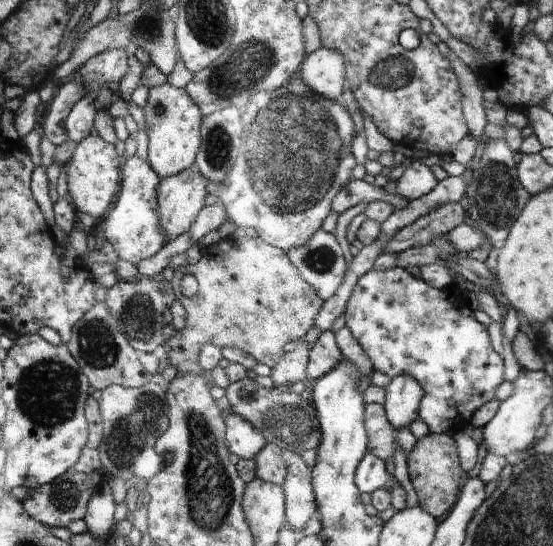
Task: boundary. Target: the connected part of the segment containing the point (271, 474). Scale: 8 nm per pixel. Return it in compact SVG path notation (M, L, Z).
M265 443L265 447L255 455L255 463L257 463L255 477L281 487L283 481L285 481L285 475L287 475L287 469L285 469L281 453L283 451L277 445Z

